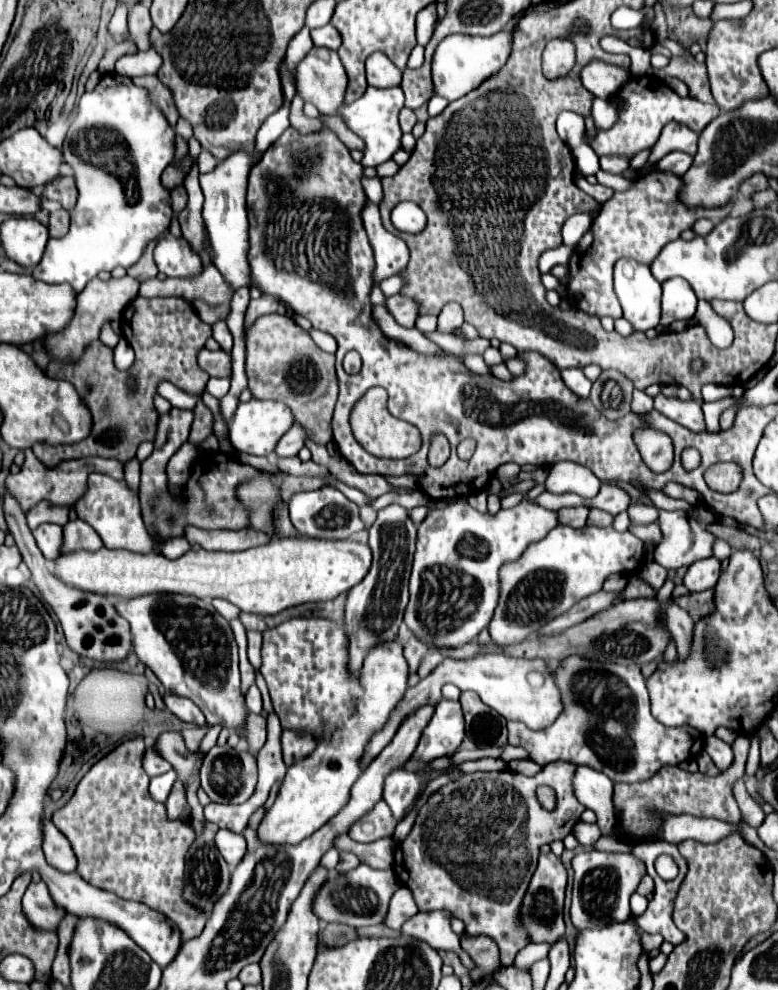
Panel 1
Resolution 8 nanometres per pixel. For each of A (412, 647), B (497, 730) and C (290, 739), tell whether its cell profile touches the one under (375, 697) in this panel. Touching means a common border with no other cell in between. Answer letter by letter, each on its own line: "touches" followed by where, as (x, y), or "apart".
A: touches (403, 655)
B: apart
C: touches (304, 757)

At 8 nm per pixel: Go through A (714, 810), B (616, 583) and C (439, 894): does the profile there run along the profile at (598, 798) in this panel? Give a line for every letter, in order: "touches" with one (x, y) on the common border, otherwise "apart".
A: touches (612, 795)
B: apart
C: touches (574, 789)

